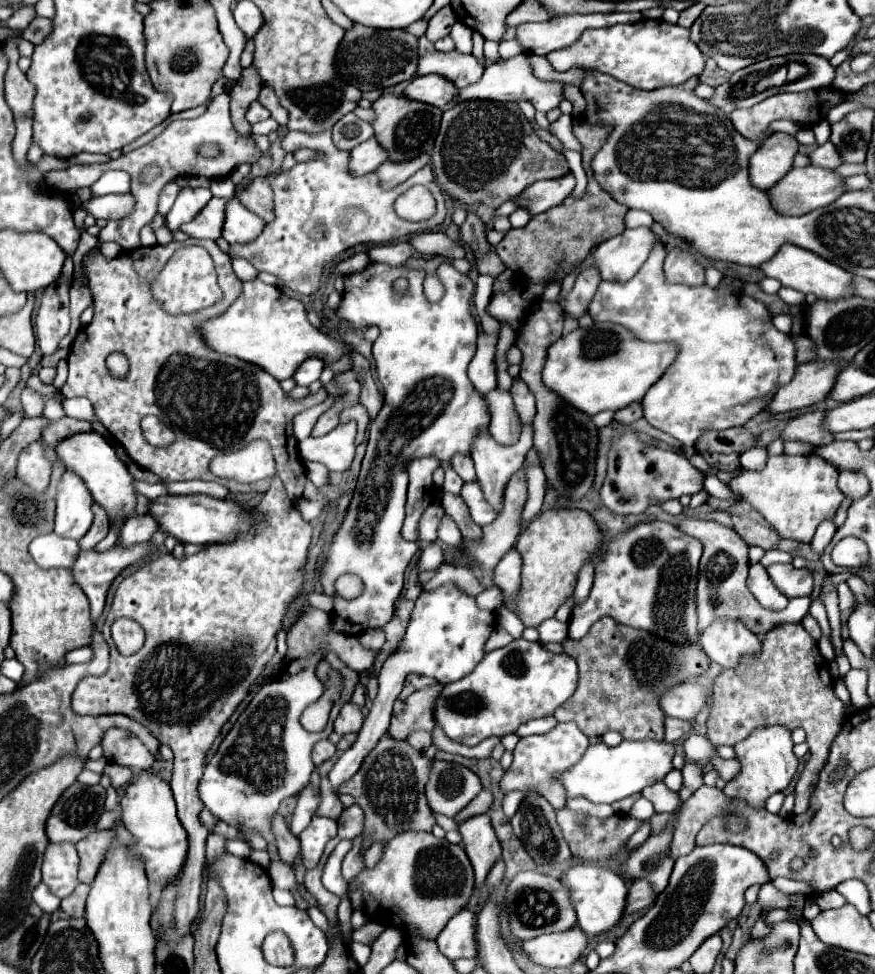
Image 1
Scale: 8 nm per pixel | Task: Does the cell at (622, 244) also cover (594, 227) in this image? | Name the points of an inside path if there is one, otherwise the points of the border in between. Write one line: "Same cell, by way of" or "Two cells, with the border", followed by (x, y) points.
Two cells, with the border (566, 274), (580, 267), (588, 257), (588, 254), (597, 245), (607, 241), (607, 239), (611, 239), (611, 237), (624, 233), (627, 227)

